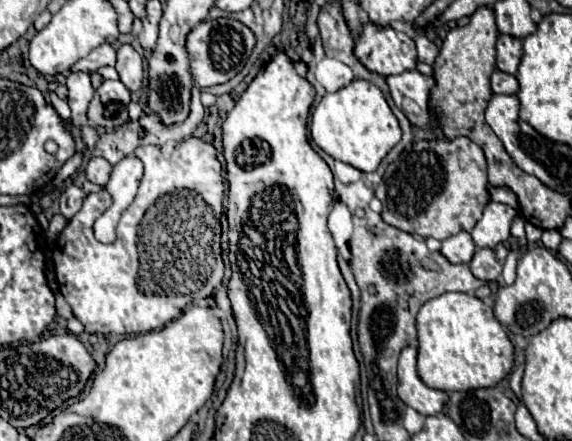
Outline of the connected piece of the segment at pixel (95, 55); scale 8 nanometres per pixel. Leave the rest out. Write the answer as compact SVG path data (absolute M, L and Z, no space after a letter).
M99 45L95 47L77 67L77 71L93 71L105 65L115 65L115 49L111 45Z

